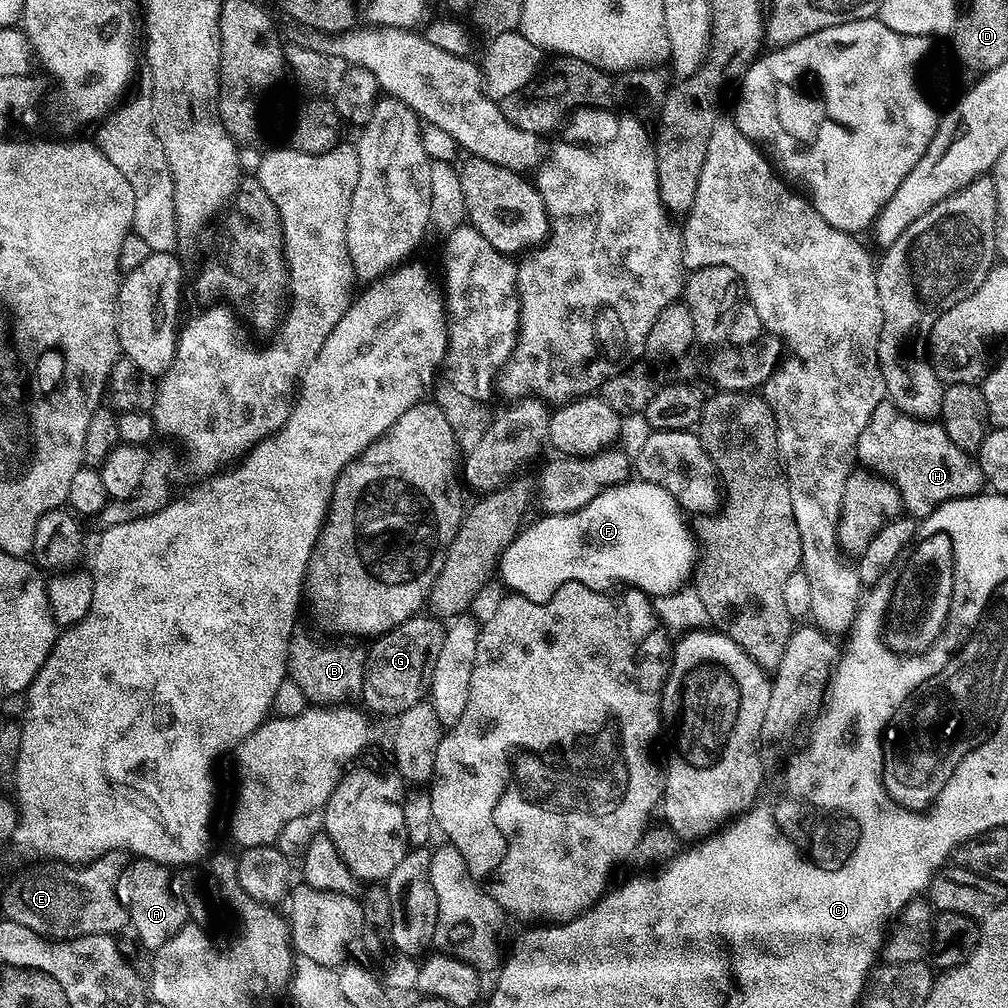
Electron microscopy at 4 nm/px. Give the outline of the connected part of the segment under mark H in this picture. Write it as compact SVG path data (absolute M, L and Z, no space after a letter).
M887 398L874 406L874 414L870 414L870 422L866 422L866 430L856 443L856 459L863 467L893 481L904 508L916 518L930 515L938 505L951 500L979 496L985 487L979 459L954 446L943 424L907 416Z

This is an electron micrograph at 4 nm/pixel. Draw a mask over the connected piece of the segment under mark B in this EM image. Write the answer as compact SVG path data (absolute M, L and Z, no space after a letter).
M303 630L297 631L292 637L290 646L288 647L288 676L294 682L298 682L298 686L302 686L302 694L306 694L306 698L316 706L338 706L352 700L361 695L364 691L364 667L368 661L368 648L363 643L347 644L344 640L319 640L316 636L311 636Z

